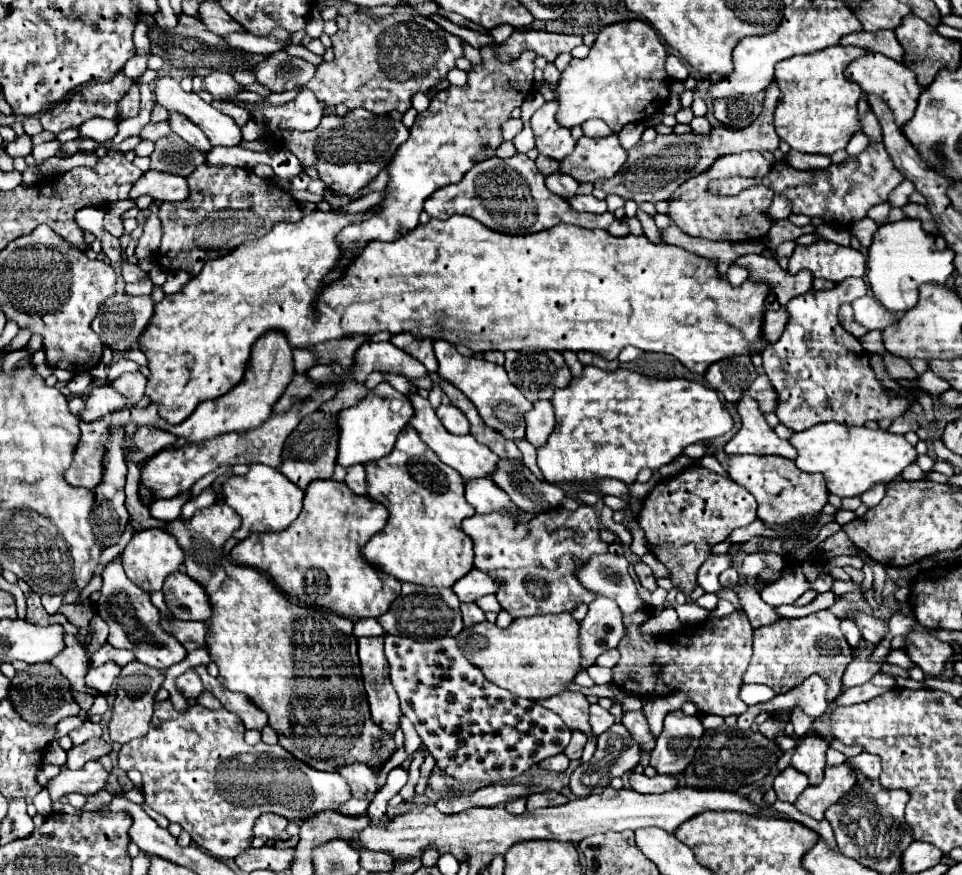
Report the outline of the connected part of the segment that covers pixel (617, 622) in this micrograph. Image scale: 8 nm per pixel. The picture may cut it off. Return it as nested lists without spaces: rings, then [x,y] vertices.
[[[599,597],[589,605],[589,613],[579,623],[579,639],[581,639],[581,655],[583,667],[579,671],[589,669],[595,665],[595,659],[611,649],[617,647],[621,641],[625,627],[623,627],[623,613],[619,611],[617,603],[607,597]]]

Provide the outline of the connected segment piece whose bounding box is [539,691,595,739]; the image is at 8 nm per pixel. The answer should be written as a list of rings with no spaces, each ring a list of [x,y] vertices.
[[[563,691],[561,695],[555,695],[551,699],[543,699],[539,703],[543,707],[555,711],[569,729],[579,729],[579,731],[587,733],[589,739],[595,737],[591,733],[591,727],[589,727],[589,715],[587,715],[589,703],[587,703],[585,695],[571,693],[571,691]]]

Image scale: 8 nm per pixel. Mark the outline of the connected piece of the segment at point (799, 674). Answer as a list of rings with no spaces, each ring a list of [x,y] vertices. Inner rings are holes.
[[[817,611],[809,617],[779,619],[779,623],[773,623],[771,627],[753,629],[753,659],[743,675],[743,681],[769,685],[775,695],[781,695],[817,673],[827,679],[829,691],[833,699],[837,699],[841,695],[841,677],[851,659],[849,645],[839,629],[839,617],[831,611]],[[841,647],[847,647],[847,651],[839,651]]]

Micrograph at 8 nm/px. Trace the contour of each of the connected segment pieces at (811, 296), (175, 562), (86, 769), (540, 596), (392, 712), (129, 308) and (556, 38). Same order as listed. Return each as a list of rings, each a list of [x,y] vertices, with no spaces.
[[[845,279],[831,291],[809,291],[807,295],[791,299],[787,305],[789,311],[789,323],[781,335],[781,339],[773,345],[767,345],[763,355],[763,369],[767,377],[771,379],[777,395],[777,417],[783,425],[787,425],[793,431],[805,431],[817,423],[843,423],[843,425],[863,425],[865,421],[877,421],[883,417],[899,417],[907,409],[911,409],[913,403],[919,399],[919,387],[913,385],[909,389],[909,395],[889,395],[885,387],[877,381],[871,365],[869,365],[869,353],[861,347],[859,339],[855,339],[851,333],[847,333],[837,319],[839,307],[843,303],[851,303],[857,297],[867,295],[867,283],[863,279]]]
[[[155,527],[155,529],[145,529],[135,533],[127,543],[127,547],[123,549],[121,557],[123,557],[123,567],[127,577],[143,591],[151,593],[151,591],[161,591],[165,577],[179,569],[179,565],[183,563],[183,549],[177,545],[177,539],[173,535]]]
[[[89,761],[87,765],[83,765],[77,771],[71,769],[63,769],[59,775],[55,775],[45,789],[49,791],[53,801],[59,801],[61,797],[69,795],[69,793],[81,793],[85,797],[97,793],[99,789],[105,789],[109,773],[103,769],[103,765],[99,761]]]
[[[579,505],[575,511],[555,509],[551,513],[543,513],[529,523],[517,523],[505,513],[491,513],[491,515],[473,515],[463,521],[463,531],[475,543],[475,567],[489,573],[491,577],[499,579],[497,599],[501,607],[511,617],[533,617],[533,615],[547,615],[547,613],[563,613],[573,611],[581,603],[591,603],[593,593],[587,591],[573,575],[575,563],[587,561],[593,553],[607,553],[609,544],[599,537],[599,519],[593,507]]]
[[[361,637],[359,659],[371,719],[385,733],[393,735],[399,729],[401,709],[397,693],[389,679],[389,663],[383,653],[383,637]]]
[[[127,293],[113,295],[99,309],[99,315],[107,317],[99,327],[99,337],[113,351],[127,351],[139,339],[149,319],[153,317],[153,305],[155,303],[151,295],[141,297],[133,297]]]
[[[515,29],[515,33],[495,49],[495,55],[499,55],[503,63],[507,63],[507,59],[517,59],[523,51],[535,51],[537,57],[555,61],[559,53],[569,53],[577,45],[583,45],[583,37],[559,35],[559,33],[547,33],[541,30]]]

